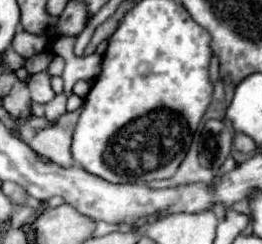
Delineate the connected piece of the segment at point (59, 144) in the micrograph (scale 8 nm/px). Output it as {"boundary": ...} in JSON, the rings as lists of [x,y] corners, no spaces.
{"boundary":[[[66,113],[58,121],[34,117],[30,123],[20,125],[22,139],[40,155],[46,155],[60,167],[72,167],[72,131],[78,121],[78,113]]]}

